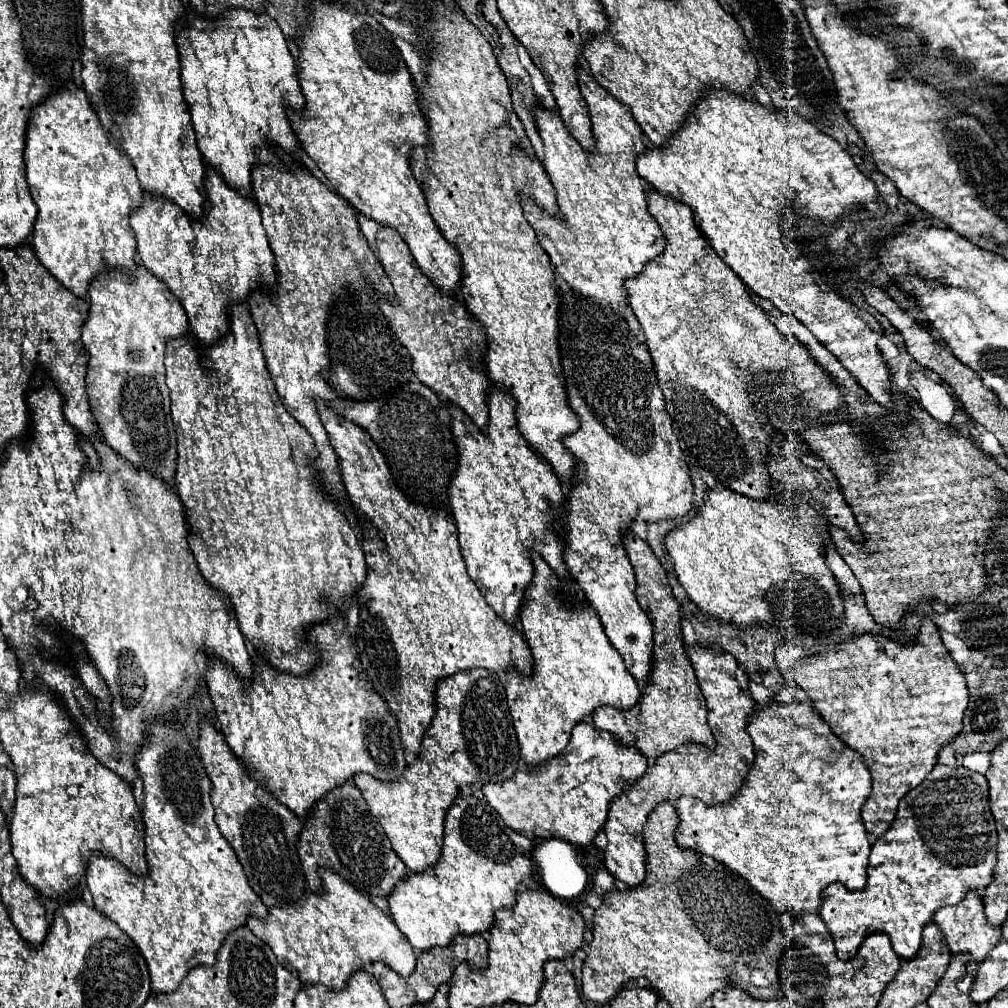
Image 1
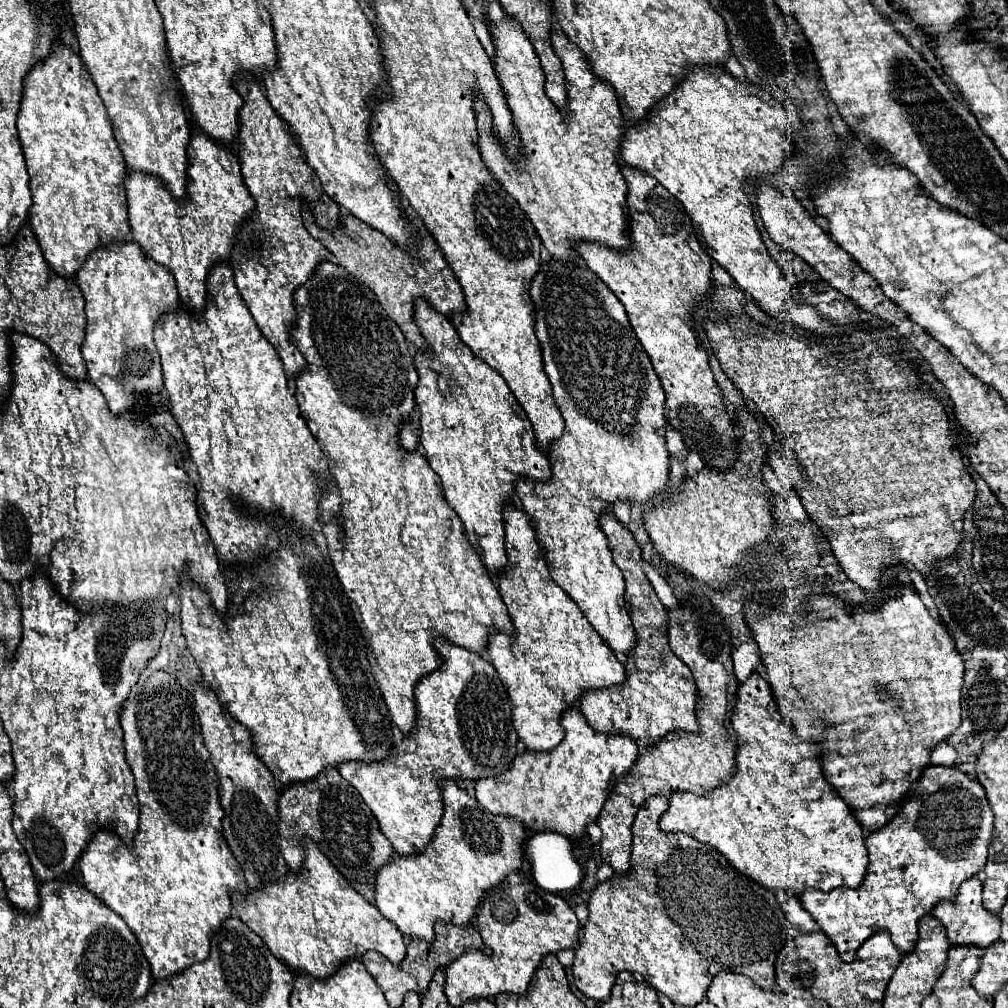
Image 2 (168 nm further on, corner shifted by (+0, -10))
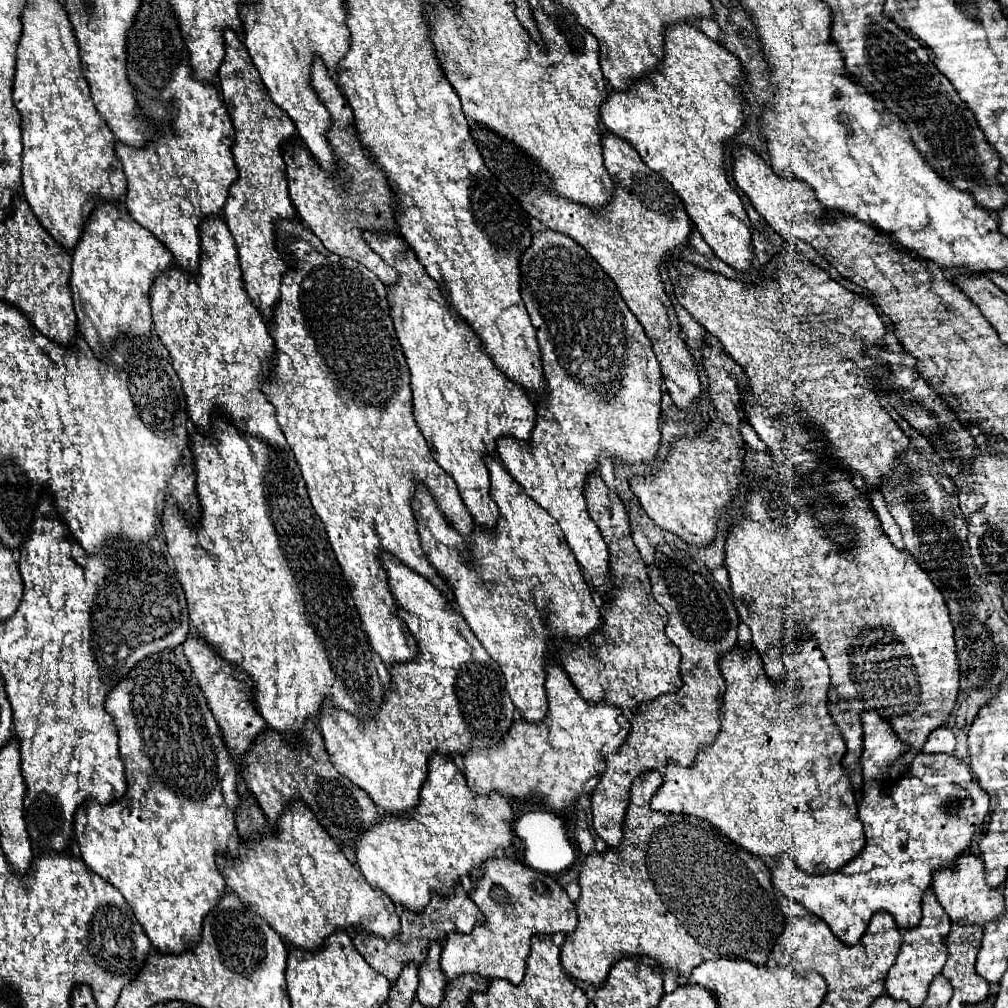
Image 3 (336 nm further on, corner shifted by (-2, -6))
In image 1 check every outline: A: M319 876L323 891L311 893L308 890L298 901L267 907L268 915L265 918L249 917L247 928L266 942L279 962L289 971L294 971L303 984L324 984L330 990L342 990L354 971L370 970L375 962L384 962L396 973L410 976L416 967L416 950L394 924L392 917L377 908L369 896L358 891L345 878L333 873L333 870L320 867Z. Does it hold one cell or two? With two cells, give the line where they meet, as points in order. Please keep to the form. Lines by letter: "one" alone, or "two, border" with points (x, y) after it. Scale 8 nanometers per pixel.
A: one

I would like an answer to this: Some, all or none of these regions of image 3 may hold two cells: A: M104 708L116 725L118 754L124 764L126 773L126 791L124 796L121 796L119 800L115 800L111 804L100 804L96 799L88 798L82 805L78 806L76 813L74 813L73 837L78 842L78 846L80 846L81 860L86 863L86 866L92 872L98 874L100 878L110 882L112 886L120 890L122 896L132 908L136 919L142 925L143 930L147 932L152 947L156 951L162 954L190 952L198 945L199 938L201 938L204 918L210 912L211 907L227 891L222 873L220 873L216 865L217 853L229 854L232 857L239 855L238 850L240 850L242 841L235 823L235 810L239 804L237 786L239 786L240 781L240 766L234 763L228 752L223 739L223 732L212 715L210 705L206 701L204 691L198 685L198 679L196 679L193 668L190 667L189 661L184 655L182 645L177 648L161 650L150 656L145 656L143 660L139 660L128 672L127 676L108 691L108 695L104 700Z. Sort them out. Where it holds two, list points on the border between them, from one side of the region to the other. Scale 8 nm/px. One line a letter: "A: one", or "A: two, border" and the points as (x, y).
A: one

